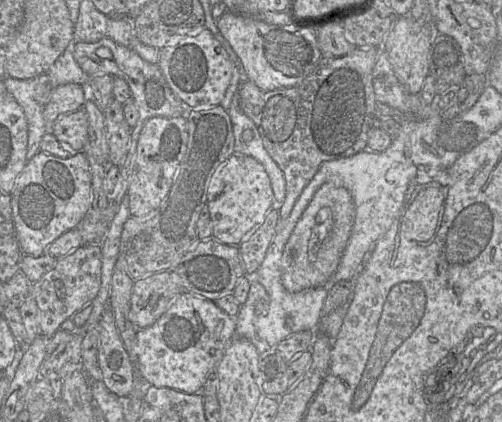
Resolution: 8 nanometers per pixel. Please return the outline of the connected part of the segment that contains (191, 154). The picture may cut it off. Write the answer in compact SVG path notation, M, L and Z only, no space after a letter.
M221 105L192 110L187 121L187 152L169 193L158 208L143 216L130 216L123 226L115 267L121 270L127 267L127 274L133 280L175 269L200 241L196 224L200 211L207 204L209 183L218 166L235 153L232 121Z

